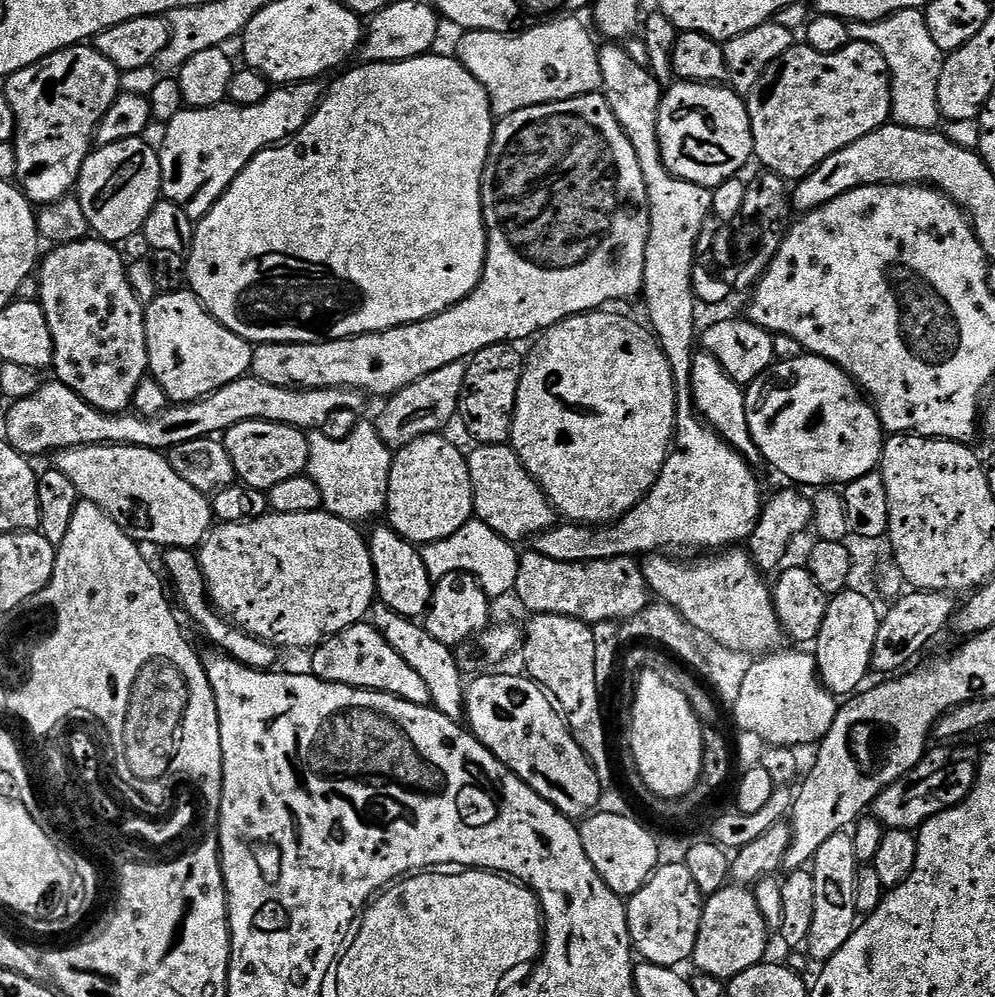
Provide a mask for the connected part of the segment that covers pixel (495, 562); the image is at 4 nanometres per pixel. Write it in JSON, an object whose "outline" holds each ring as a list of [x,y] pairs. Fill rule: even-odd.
{"outline":[[[475,518],[468,520],[458,534],[450,534],[450,538],[442,538],[438,542],[423,545],[420,557],[426,562],[426,570],[438,581],[446,574],[468,572],[484,588],[489,598],[504,596],[513,591],[518,578],[518,566],[521,553],[516,552],[517,545],[513,541],[499,536],[490,526],[486,526]]]}

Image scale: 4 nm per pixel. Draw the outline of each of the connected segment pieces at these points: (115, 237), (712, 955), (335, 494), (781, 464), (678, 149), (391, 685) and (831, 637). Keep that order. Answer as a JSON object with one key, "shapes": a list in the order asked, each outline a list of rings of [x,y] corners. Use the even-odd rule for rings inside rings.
{"shapes":[[[[135,136],[114,142],[105,148],[89,152],[80,171],[78,195],[86,222],[101,240],[121,242],[143,229],[147,216],[162,199],[160,186],[160,153],[147,144],[147,139]]],[[[729,886],[718,890],[718,894],[707,897],[704,913],[698,930],[698,942],[692,951],[691,963],[696,964],[695,971],[712,975],[722,981],[732,980],[742,970],[761,963],[768,948],[770,930],[758,910],[755,891],[744,886]]],[[[316,434],[309,439],[308,442],[308,467],[306,469],[307,475],[312,477],[314,486],[318,486],[318,490],[322,494],[322,508],[323,511],[329,512],[331,516],[342,518],[346,522],[355,524],[357,526],[364,526],[367,520],[372,520],[375,516],[383,517],[388,507],[388,487],[390,486],[390,466],[392,465],[392,457],[394,455],[393,449],[386,446],[386,442],[382,442],[382,438],[375,434],[369,436],[352,436],[356,434],[344,434],[341,440],[335,440],[335,435],[332,434]]],[[[805,354],[773,363],[754,383],[747,385],[744,401],[746,422],[757,453],[788,479],[785,481],[796,486],[809,484],[812,490],[819,490],[825,486],[846,486],[851,480],[877,471],[886,439],[886,433],[880,426],[880,415],[856,381],[834,362]]],[[[673,83],[673,88],[663,93],[658,110],[658,142],[662,162],[678,178],[694,182],[703,188],[714,190],[719,184],[727,184],[753,159],[752,127],[748,117],[745,97],[728,86],[720,84]]],[[[361,622],[329,636],[327,640],[316,645],[311,656],[310,672],[319,680],[325,680],[331,684],[345,684],[351,688],[364,688],[367,692],[388,692],[392,696],[415,704],[431,705],[432,703],[430,686],[426,686],[426,682],[422,682],[422,678],[418,678],[418,670],[414,670],[414,666],[410,666],[406,662],[406,658],[402,658],[402,654],[398,654],[398,650],[394,650],[394,646],[390,646],[390,642],[386,642],[386,638],[377,628],[373,628],[371,623]]],[[[852,591],[837,592],[829,599],[822,630],[818,630],[814,641],[820,681],[837,698],[851,697],[865,687],[864,679],[873,671],[874,638],[878,638],[882,619],[881,613],[876,613],[875,602],[866,593]]]]}

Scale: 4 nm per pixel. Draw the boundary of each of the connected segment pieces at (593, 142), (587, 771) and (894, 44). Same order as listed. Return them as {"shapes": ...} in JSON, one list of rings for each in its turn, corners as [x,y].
{"shapes":[[[[591,92],[585,96],[575,96],[569,100],[555,100],[549,104],[530,106],[509,116],[499,117],[492,130],[492,145],[488,151],[488,161],[484,167],[484,177],[480,179],[480,197],[484,211],[484,225],[488,231],[488,253],[484,259],[484,272],[480,276],[478,286],[471,292],[468,299],[425,320],[419,320],[413,324],[403,324],[385,332],[368,332],[364,336],[351,336],[345,340],[322,340],[319,344],[261,344],[253,354],[251,375],[258,377],[262,382],[270,382],[270,386],[278,386],[279,388],[298,388],[301,390],[354,388],[369,397],[387,398],[398,390],[410,386],[410,382],[418,382],[418,378],[422,378],[434,370],[442,370],[442,366],[450,366],[450,362],[467,361],[474,354],[486,350],[486,346],[520,342],[516,340],[524,340],[527,336],[532,335],[535,337],[544,329],[553,328],[568,316],[579,316],[582,312],[595,312],[611,305],[608,304],[611,300],[624,300],[627,296],[639,297],[641,295],[644,286],[646,242],[648,241],[648,227],[650,226],[646,182],[642,182],[642,170],[638,170],[638,158],[634,158],[634,146],[630,146],[630,138],[626,138],[618,118],[614,118],[606,98],[600,92]]],[[[519,675],[520,676],[480,676],[473,684],[472,681],[468,684],[464,694],[464,711],[466,713],[467,727],[470,729],[472,735],[475,736],[480,743],[485,744],[486,747],[488,747],[514,775],[516,775],[516,777],[526,781],[536,795],[546,798],[546,802],[553,804],[562,815],[569,818],[583,818],[597,811],[597,809],[601,807],[600,791],[602,791],[602,785],[598,778],[598,774],[592,769],[592,764],[586,758],[586,754],[580,749],[578,742],[572,736],[572,731],[569,730],[567,724],[565,724],[564,717],[560,715],[552,697],[549,696],[540,685],[535,684],[534,681],[528,679],[527,675]]],[[[911,8],[874,23],[849,21],[848,29],[852,40],[875,46],[886,58],[891,72],[891,121],[908,129],[933,131],[942,120],[937,98],[946,54],[931,37],[924,12]]]]}

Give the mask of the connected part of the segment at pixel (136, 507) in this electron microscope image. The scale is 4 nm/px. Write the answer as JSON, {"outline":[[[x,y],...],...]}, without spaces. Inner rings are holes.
{"outline":[[[83,444],[55,453],[54,467],[74,482],[81,500],[97,504],[141,545],[157,544],[160,550],[196,550],[214,527],[211,499],[178,478],[163,451],[134,448],[130,444]]]}

